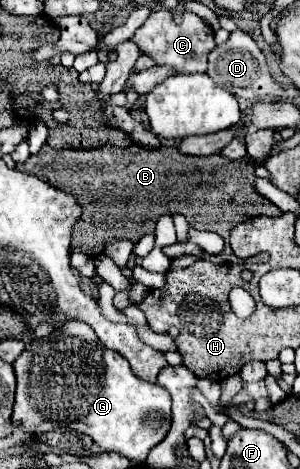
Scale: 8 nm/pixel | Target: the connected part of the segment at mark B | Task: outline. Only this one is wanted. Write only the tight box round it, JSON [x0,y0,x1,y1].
[17,144,283,271]

